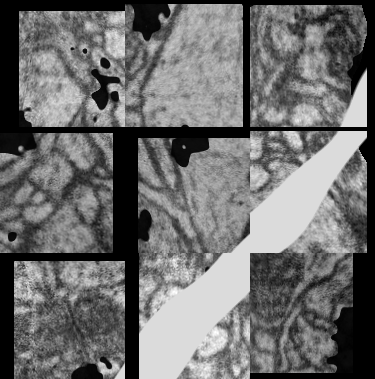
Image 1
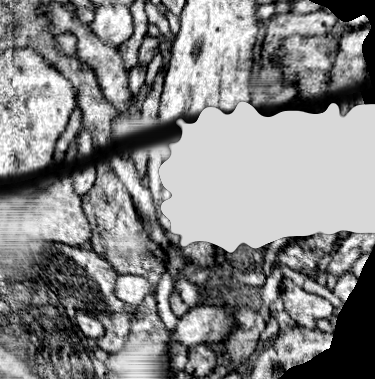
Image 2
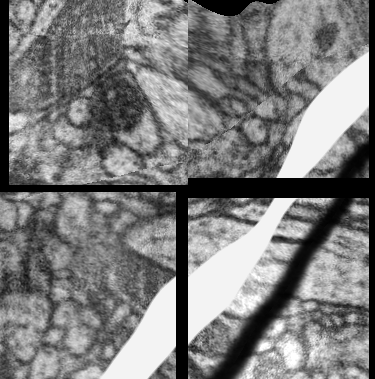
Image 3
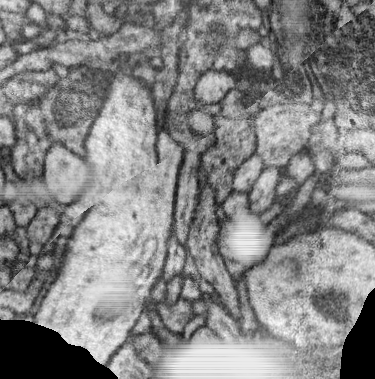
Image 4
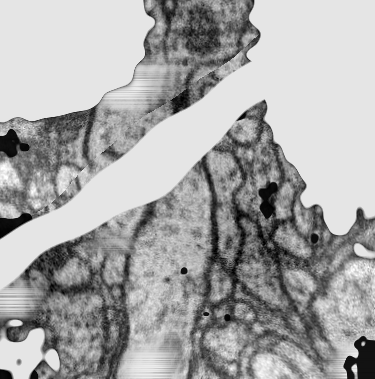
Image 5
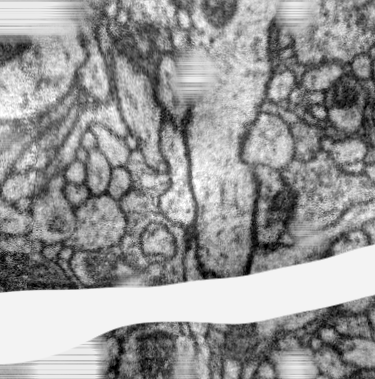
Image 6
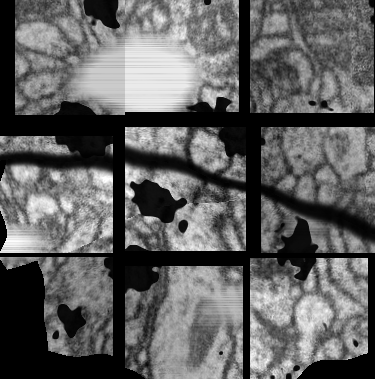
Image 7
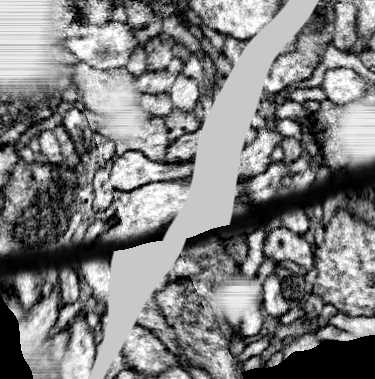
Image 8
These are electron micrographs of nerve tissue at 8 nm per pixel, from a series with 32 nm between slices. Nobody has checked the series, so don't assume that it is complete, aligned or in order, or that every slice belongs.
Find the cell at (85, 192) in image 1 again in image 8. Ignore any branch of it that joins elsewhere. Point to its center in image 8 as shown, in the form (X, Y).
(159, 104)

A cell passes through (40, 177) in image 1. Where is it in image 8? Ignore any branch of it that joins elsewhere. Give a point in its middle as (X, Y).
(153, 82)

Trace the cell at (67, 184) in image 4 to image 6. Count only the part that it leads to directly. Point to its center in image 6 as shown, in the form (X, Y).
(268, 141)

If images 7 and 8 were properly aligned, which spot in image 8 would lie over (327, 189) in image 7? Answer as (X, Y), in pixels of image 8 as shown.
(151, 60)

